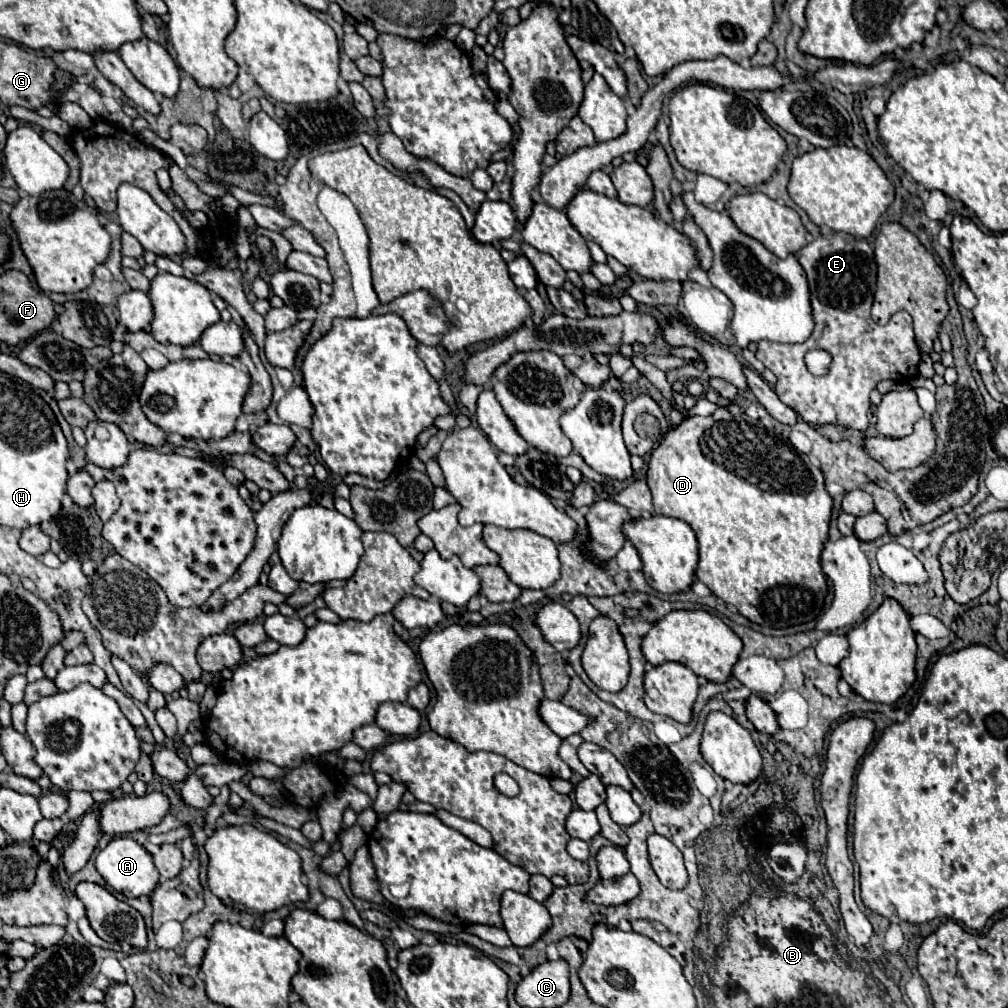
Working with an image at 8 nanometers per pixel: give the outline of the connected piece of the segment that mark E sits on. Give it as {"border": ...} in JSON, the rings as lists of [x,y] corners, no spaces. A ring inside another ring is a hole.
{"border":[[[844,232],[818,236],[814,242],[796,252],[796,258],[808,276],[810,306],[820,308],[820,314],[814,316],[814,324],[818,326],[804,344],[760,340],[756,358],[776,374],[778,382],[774,390],[778,398],[794,408],[804,422],[812,426],[838,424],[864,432],[868,428],[866,412],[870,408],[870,392],[882,380],[908,380],[912,348],[914,376],[918,374],[920,350],[914,340],[912,318],[908,312],[898,312],[886,326],[876,324],[870,318],[872,294],[876,286],[876,262],[874,250],[866,240],[858,240]],[[812,348],[822,348],[832,354],[830,372],[822,378],[812,376],[804,364],[804,354]]]}

